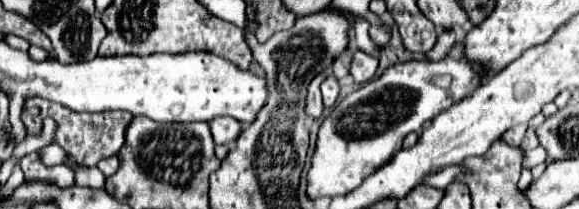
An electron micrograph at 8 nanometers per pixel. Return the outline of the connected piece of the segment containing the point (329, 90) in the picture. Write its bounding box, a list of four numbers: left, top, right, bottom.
[320,75,340,107]

